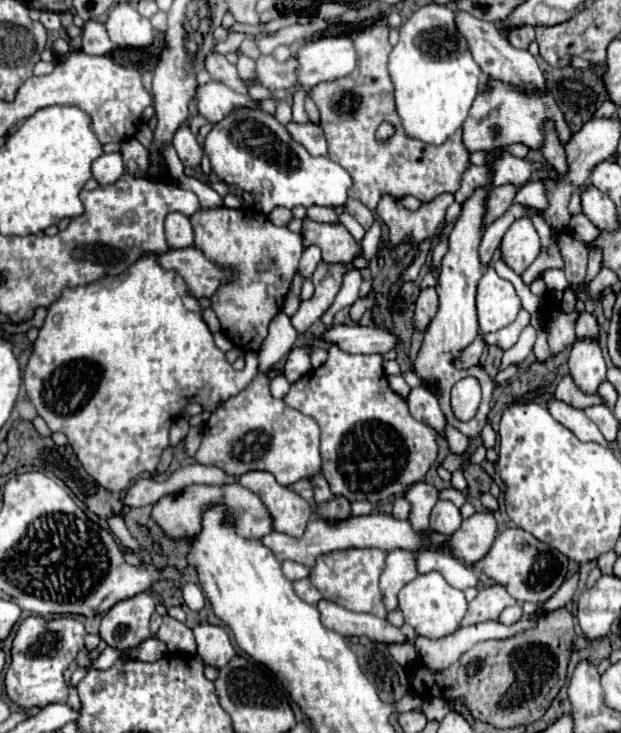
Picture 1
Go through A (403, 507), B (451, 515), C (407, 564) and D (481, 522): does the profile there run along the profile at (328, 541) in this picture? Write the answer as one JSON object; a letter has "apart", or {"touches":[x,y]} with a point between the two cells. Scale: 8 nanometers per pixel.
{"A":{"touches":[395,516]},"B":{"touches":[438,532]},"C":{"touches":[402,548]},"D":{"touches":[451,543]}}

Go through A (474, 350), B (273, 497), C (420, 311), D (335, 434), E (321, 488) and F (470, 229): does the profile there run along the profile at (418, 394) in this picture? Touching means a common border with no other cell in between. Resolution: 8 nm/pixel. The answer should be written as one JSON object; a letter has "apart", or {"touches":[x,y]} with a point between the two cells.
{"A":"apart","B":"apart","C":"apart","D":{"touches":[417,419]},"E":"apart","F":{"touches":[441,408]}}

